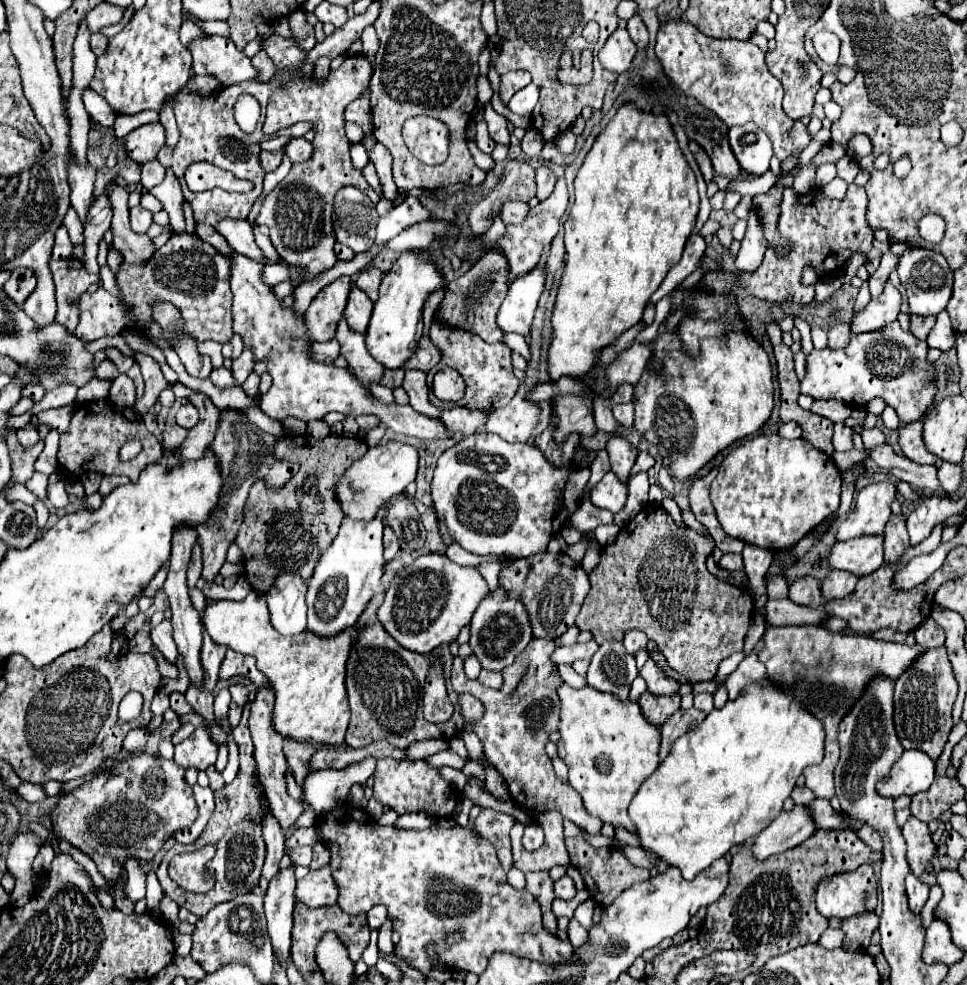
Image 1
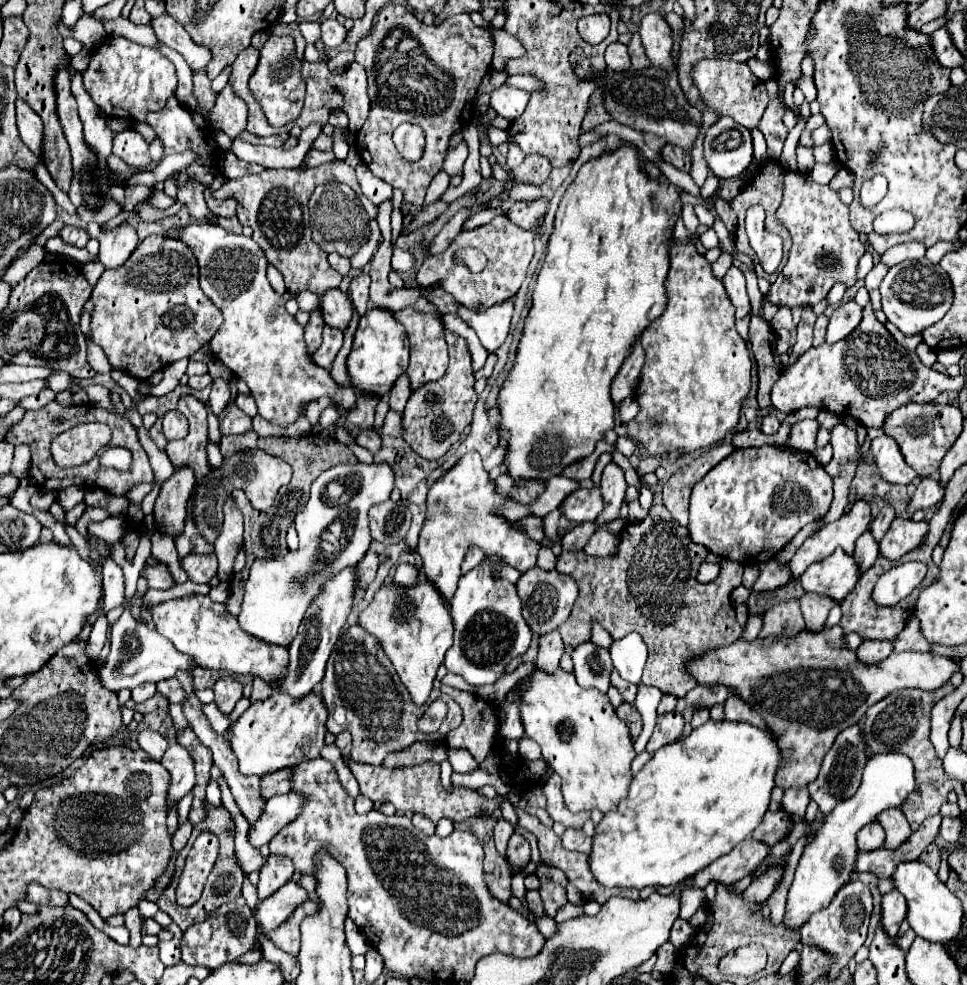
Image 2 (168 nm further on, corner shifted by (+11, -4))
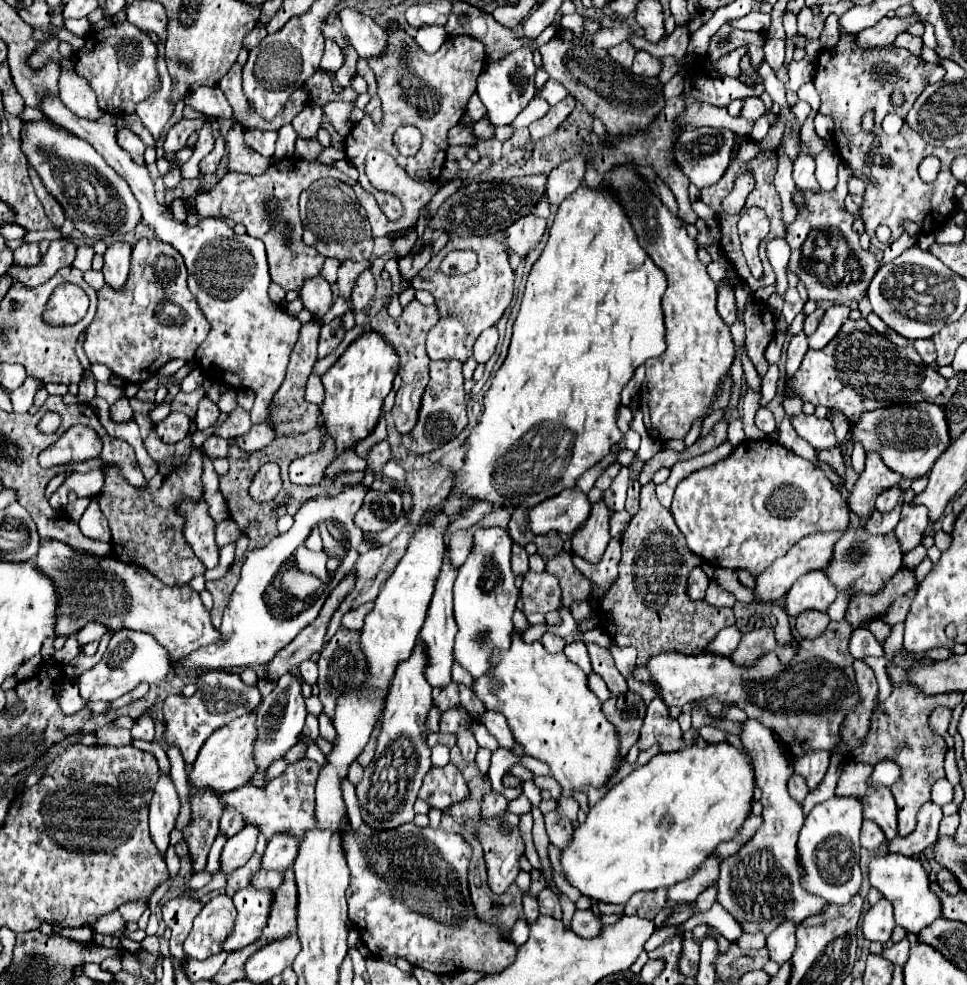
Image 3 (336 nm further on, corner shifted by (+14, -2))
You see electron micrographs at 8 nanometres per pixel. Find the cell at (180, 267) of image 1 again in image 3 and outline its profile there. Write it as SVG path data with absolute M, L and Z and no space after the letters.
M158 238L138 240L132 248L132 268L124 290L104 286L98 292L98 312L82 342L88 360L100 362L126 382L140 384L174 358L192 360L208 334L208 322L186 284L186 266L178 250Z

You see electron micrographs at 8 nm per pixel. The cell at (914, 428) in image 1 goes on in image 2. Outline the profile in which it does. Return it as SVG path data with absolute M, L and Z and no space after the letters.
M881 436L871 442L871 454L879 466L881 476L891 484L911 484L917 476L915 470L903 460L903 454L899 452L899 446L891 436Z

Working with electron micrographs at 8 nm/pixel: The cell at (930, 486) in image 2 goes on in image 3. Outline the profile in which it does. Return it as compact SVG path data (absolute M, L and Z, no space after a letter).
M902 504L902 516L900 516L900 522L898 522L896 530L894 530L894 534L896 534L898 542L900 542L902 554L914 550L922 542L926 526L928 526L928 510L926 510L926 506Z

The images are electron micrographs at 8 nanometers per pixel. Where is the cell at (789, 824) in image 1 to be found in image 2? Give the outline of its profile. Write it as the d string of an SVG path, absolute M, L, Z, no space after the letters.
M747 838L739 842L727 856L721 856L715 860L715 864L707 866L703 872L697 872L695 876L695 888L705 888L709 880L717 880L723 884L731 884L753 872L759 862L769 854L769 846L755 840Z

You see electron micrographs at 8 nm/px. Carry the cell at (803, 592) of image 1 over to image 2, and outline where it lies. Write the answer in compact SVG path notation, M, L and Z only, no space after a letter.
M791 598L791 600L779 602L777 606L773 606L771 610L765 612L763 630L761 630L759 638L779 636L779 634L793 636L803 628L805 628L805 624L803 624L803 614L799 612L799 600Z

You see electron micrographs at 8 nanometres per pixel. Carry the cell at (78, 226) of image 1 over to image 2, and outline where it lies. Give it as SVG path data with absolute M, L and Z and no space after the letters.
M99 261L79 264L79 266L81 266L81 272L83 272L84 278L91 286L94 286L97 283L103 271L106 269Z

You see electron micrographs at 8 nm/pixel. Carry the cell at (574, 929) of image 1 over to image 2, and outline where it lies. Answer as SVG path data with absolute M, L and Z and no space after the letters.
M539 918L539 922L537 922L537 928L539 928L539 932L545 936L545 938L549 938L549 936L553 936L555 934L555 930L557 930L557 922L553 920L553 918Z

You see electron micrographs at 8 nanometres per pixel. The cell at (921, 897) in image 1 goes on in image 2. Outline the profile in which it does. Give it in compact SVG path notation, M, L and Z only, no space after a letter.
M895 890L887 892L881 900L881 924L891 938L897 936L905 916L907 916L907 900L903 900L903 896L899 896L899 892Z

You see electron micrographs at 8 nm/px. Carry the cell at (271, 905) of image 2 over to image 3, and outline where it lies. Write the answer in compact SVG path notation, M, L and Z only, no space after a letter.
M252 886L238 890L232 896L232 902L236 906L236 926L232 928L232 934L224 940L224 952L240 950L262 934L262 926L268 920L270 904L272 904L272 892L270 890L256 890Z

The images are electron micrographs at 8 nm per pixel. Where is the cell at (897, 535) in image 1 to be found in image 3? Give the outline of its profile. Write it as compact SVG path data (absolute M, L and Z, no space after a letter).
M892 486L892 488L884 490L884 492L876 498L876 508L878 508L878 510L882 510L882 512L892 510L892 508L900 502L900 494L902 494L900 486Z

